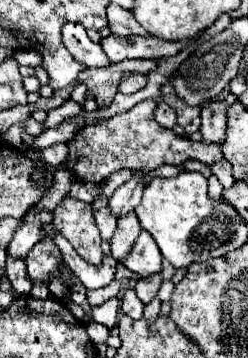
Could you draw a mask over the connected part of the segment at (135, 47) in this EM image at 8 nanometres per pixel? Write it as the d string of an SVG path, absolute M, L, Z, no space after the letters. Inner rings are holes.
M106 36L102 38L102 48L106 56L110 58L110 64L128 60L128 58L168 58L176 56L182 48L188 44L198 42L198 38L192 38L190 42L162 42L160 38L148 36L130 36L130 38L116 38L116 36Z

